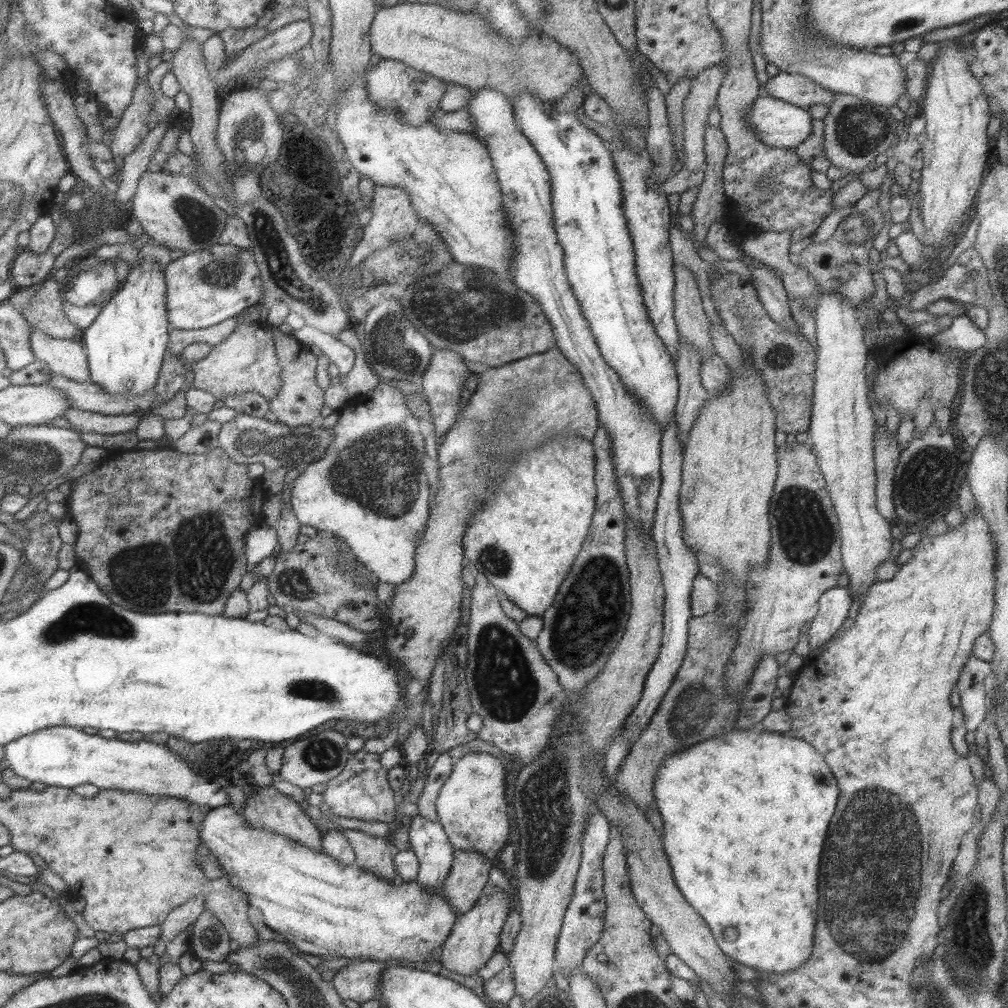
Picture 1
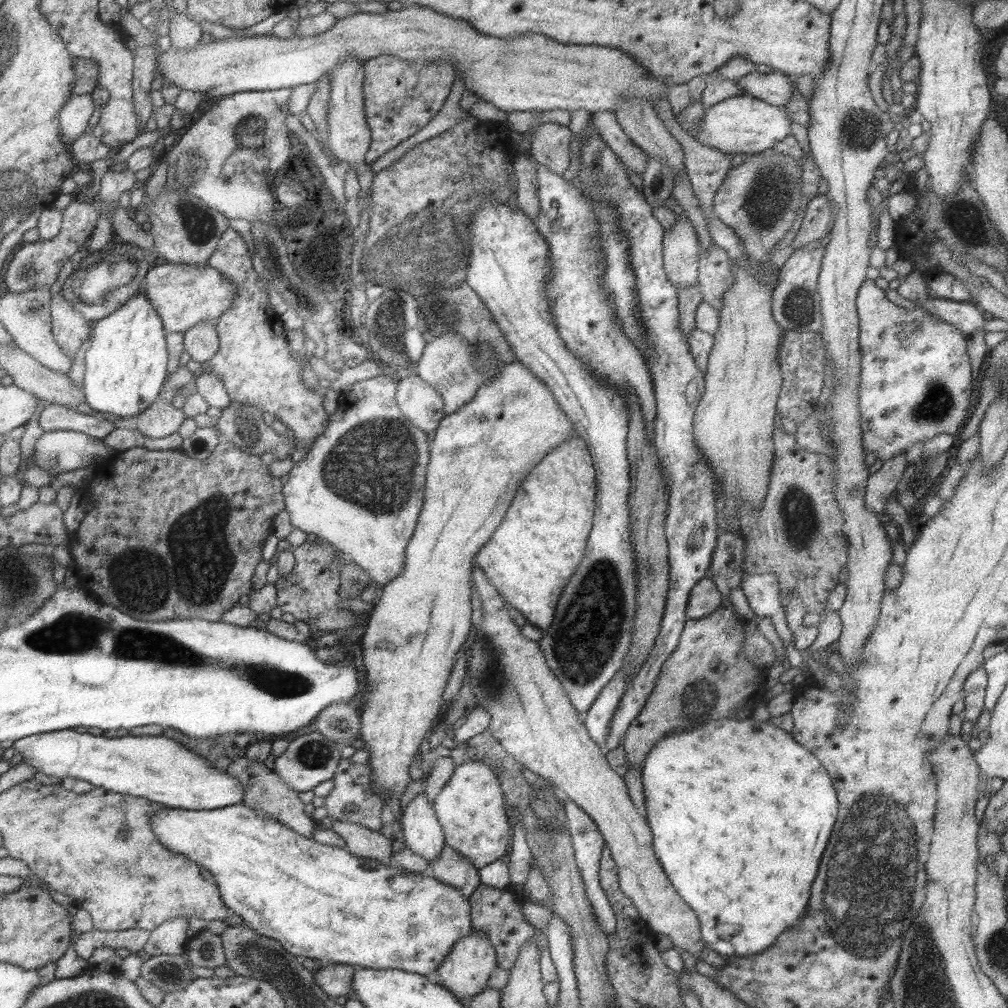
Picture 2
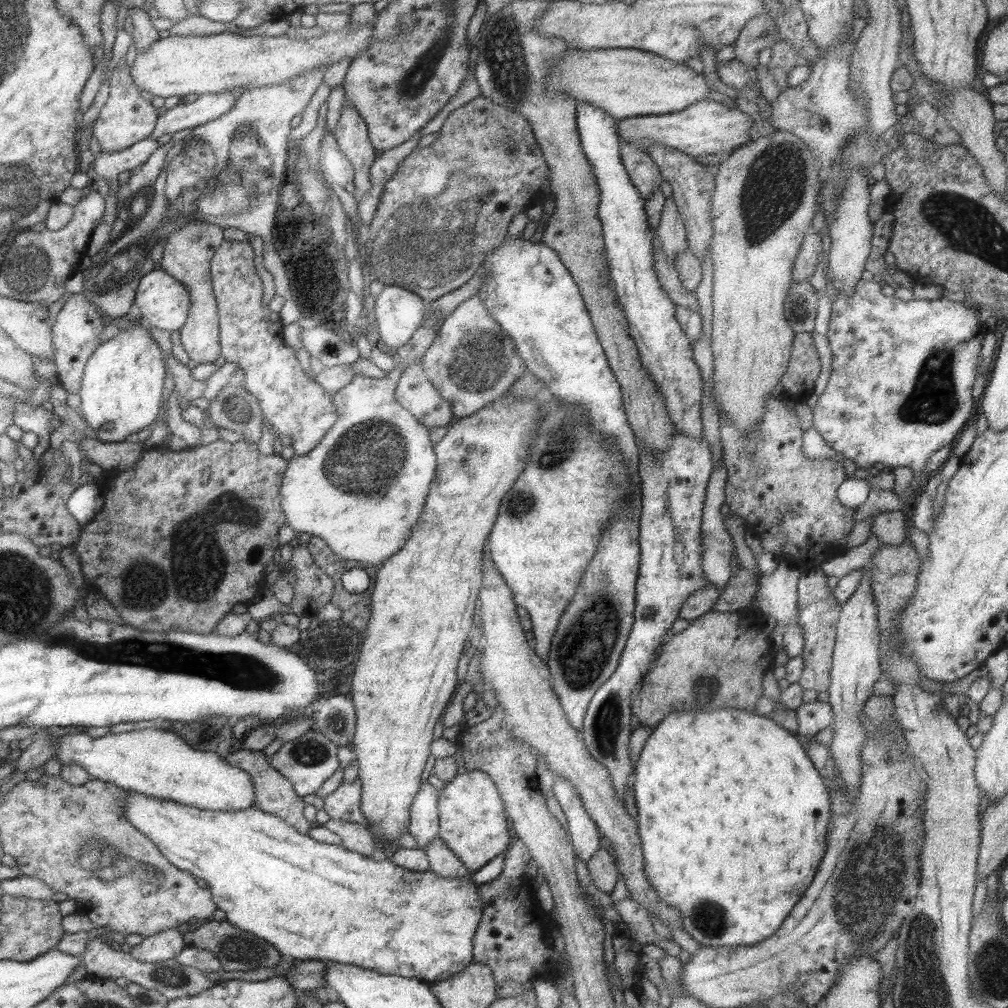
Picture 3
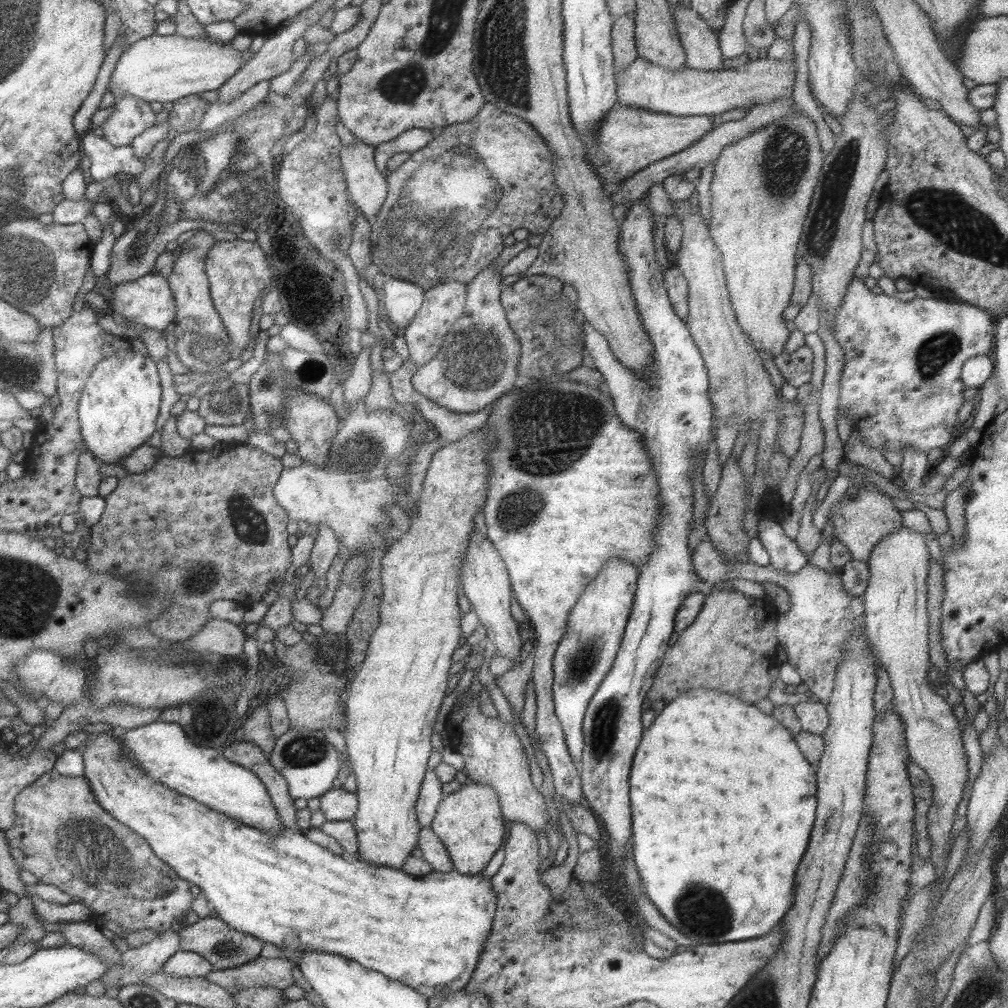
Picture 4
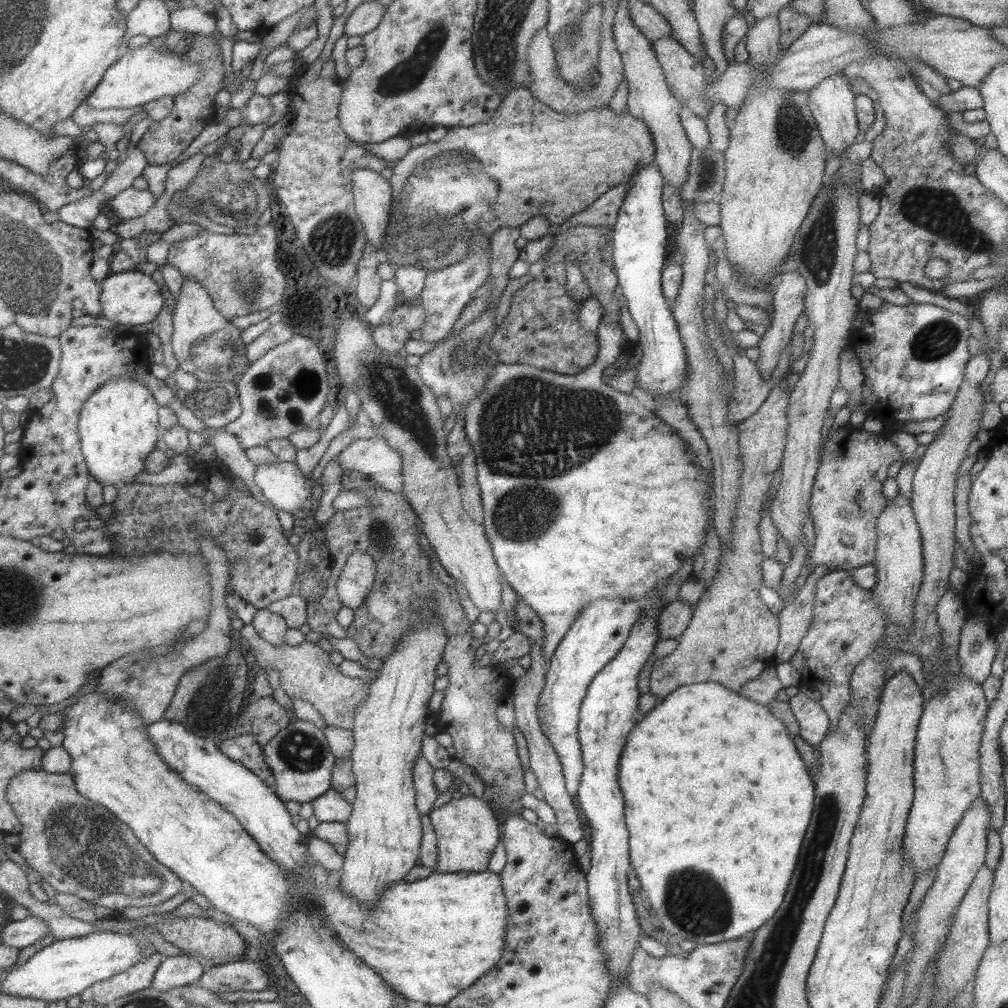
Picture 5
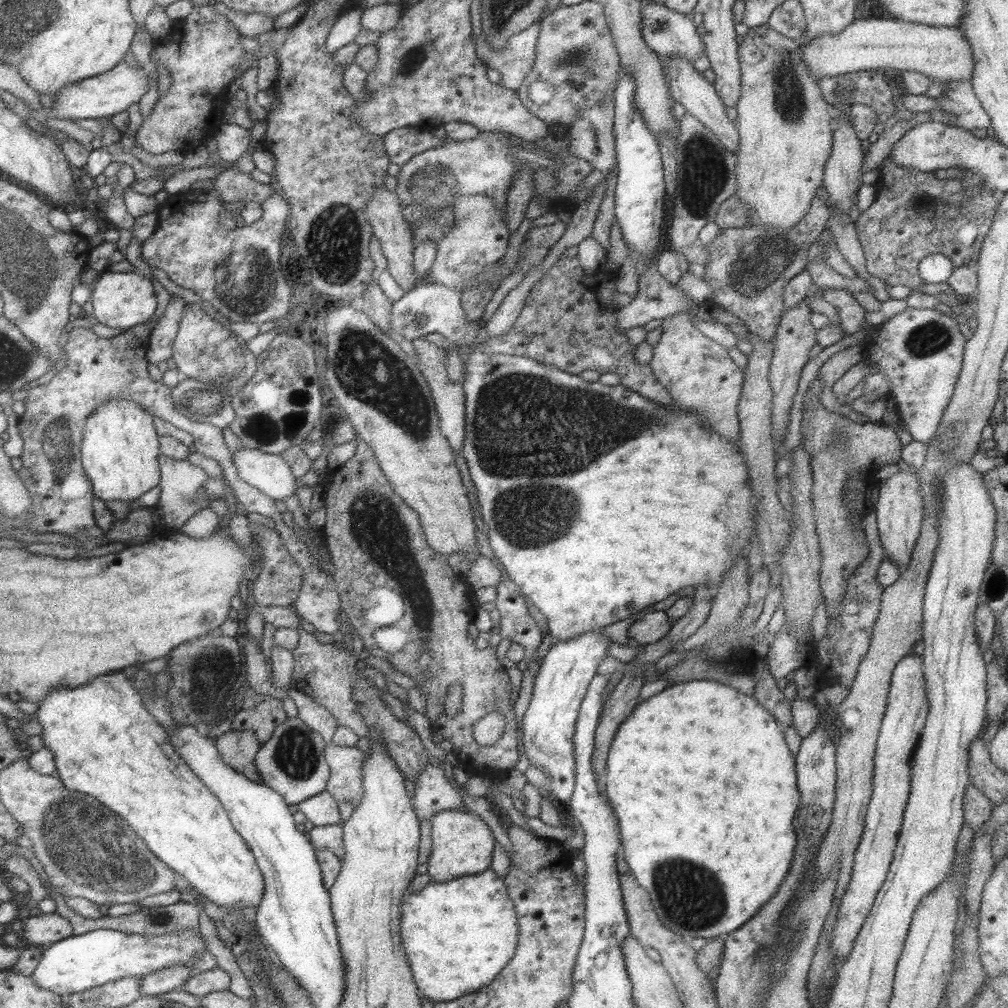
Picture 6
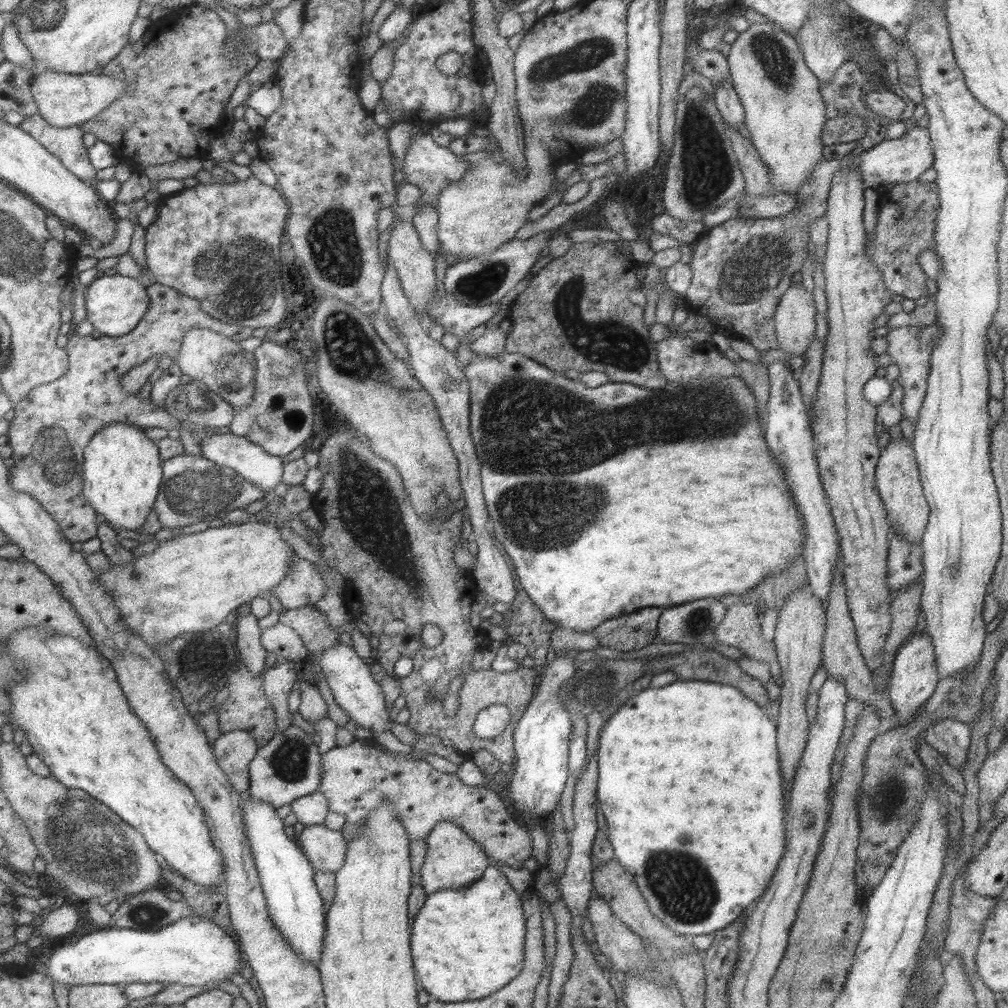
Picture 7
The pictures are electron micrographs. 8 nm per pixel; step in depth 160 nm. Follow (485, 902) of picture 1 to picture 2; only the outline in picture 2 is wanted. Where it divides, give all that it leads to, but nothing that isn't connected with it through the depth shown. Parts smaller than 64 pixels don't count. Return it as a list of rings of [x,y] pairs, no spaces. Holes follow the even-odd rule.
[[[470,932],[461,937],[449,951],[449,954],[441,961],[435,969],[437,980],[435,984],[446,988],[459,1001],[464,998],[477,996],[484,988],[488,988],[487,981],[491,971],[496,967],[496,956],[491,943],[482,932]]]

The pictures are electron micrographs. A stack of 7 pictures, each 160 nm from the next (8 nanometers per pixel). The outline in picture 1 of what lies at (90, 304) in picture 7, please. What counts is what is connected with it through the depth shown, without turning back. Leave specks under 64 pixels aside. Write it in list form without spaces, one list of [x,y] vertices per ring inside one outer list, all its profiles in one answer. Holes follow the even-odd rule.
[[[215,243],[205,250],[185,254],[167,264],[163,270],[165,281],[165,309],[170,328],[179,330],[198,330],[208,328],[227,318],[235,317],[243,310],[259,303],[262,298],[263,284],[259,277],[257,262],[250,249],[233,245]]]

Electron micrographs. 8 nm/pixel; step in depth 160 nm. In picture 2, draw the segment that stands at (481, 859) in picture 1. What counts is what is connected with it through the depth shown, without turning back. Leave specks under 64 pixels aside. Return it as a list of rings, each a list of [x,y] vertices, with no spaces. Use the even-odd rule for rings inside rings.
[[[447,845],[441,849],[438,858],[428,862],[427,873],[437,881],[457,888],[467,898],[481,884],[478,868]]]

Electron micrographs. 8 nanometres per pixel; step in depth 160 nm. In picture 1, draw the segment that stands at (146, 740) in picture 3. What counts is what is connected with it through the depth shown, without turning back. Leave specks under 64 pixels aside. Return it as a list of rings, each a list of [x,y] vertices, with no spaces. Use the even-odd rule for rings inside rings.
[[[55,726],[17,738],[7,744],[4,751],[5,760],[17,778],[22,781],[28,779],[31,783],[44,783],[48,787],[73,789],[81,784],[89,784],[98,790],[117,789],[186,800],[207,809],[229,805],[230,801],[227,792],[219,784],[197,776],[189,764],[183,762],[167,746],[153,744],[145,739],[125,742],[87,734],[80,728]]]

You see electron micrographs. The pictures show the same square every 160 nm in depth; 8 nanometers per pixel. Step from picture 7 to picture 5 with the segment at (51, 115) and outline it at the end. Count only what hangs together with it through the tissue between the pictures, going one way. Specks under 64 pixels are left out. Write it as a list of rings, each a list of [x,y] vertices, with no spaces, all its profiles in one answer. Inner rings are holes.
[[[146,44],[141,48],[125,49],[122,52],[120,58],[104,73],[95,90],[85,100],[91,110],[129,108],[148,103],[163,95],[174,97],[201,77],[201,67],[197,62],[173,55],[166,48],[157,49],[151,44]]]

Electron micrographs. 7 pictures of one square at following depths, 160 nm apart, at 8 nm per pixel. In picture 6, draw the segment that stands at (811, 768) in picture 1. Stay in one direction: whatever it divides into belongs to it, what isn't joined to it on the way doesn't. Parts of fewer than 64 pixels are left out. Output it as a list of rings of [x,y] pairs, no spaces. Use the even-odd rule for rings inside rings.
[[[692,677],[689,681],[667,686],[655,696],[636,704],[633,712],[619,724],[613,735],[613,742],[609,745],[605,769],[607,774],[604,795],[617,817],[620,844],[623,848],[621,854],[627,864],[628,873],[647,892],[653,910],[665,928],[682,936],[686,942],[692,938],[712,940],[715,937],[724,937],[751,919],[774,896],[779,884],[787,876],[796,845],[792,822],[799,806],[799,793],[795,777],[795,758],[785,743],[784,734],[777,729],[774,716],[753,696],[714,680]]]

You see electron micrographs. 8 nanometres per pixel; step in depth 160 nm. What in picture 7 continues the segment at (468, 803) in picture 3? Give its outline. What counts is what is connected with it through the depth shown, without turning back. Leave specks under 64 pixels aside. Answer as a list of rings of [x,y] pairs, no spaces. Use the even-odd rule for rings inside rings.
[[[441,821],[424,838],[426,853],[422,867],[421,887],[425,895],[433,895],[441,889],[459,889],[465,885],[472,884],[481,877],[485,867],[491,864],[485,853],[467,835],[466,832],[456,824]]]

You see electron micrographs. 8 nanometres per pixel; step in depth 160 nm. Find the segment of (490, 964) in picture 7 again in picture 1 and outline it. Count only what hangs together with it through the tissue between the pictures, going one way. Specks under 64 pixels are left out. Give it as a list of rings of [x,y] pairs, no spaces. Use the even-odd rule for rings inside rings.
[[[231,805],[209,809],[201,820],[198,839],[216,857],[229,885],[241,891],[248,906],[255,906],[261,912],[265,926],[279,939],[290,944],[297,953],[304,952],[322,958],[344,956],[378,960],[402,966],[401,962],[425,962],[429,960],[433,948],[442,946],[456,921],[457,914],[442,893],[429,894],[415,881],[396,886],[365,869],[341,864],[323,850],[318,851],[283,835],[251,826]]]

